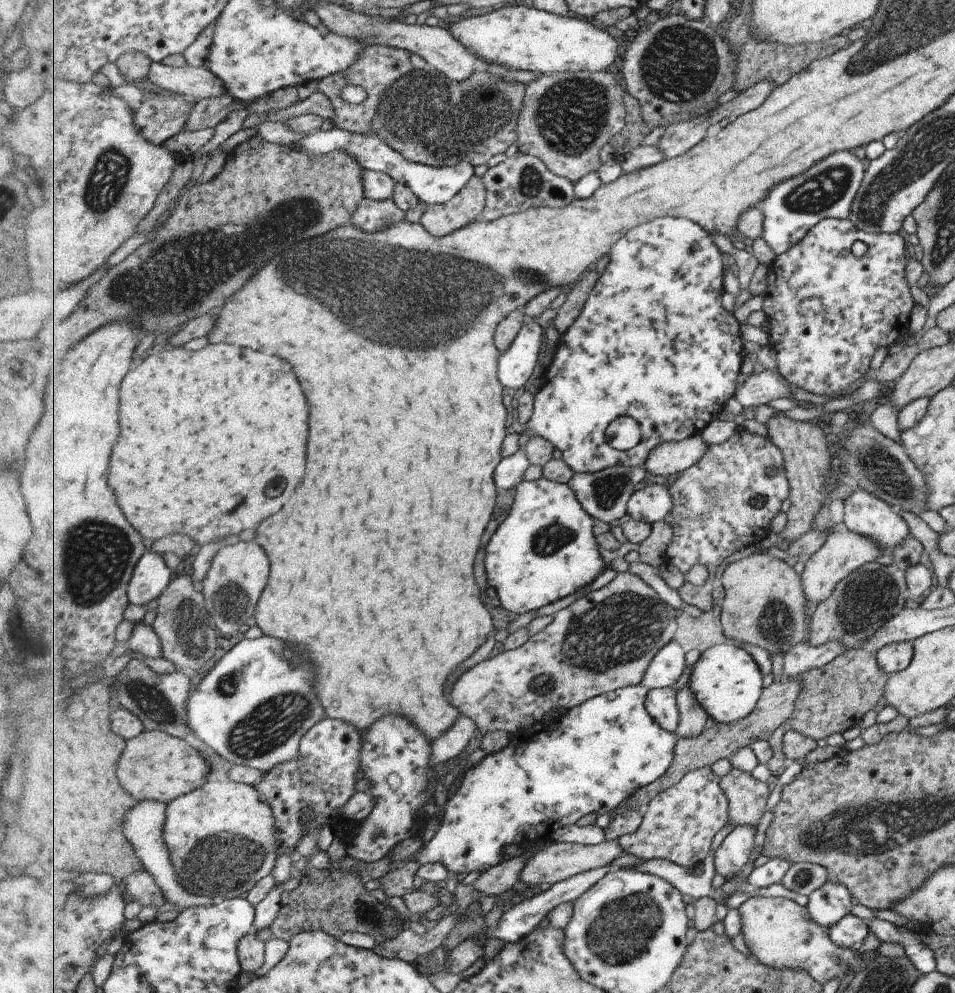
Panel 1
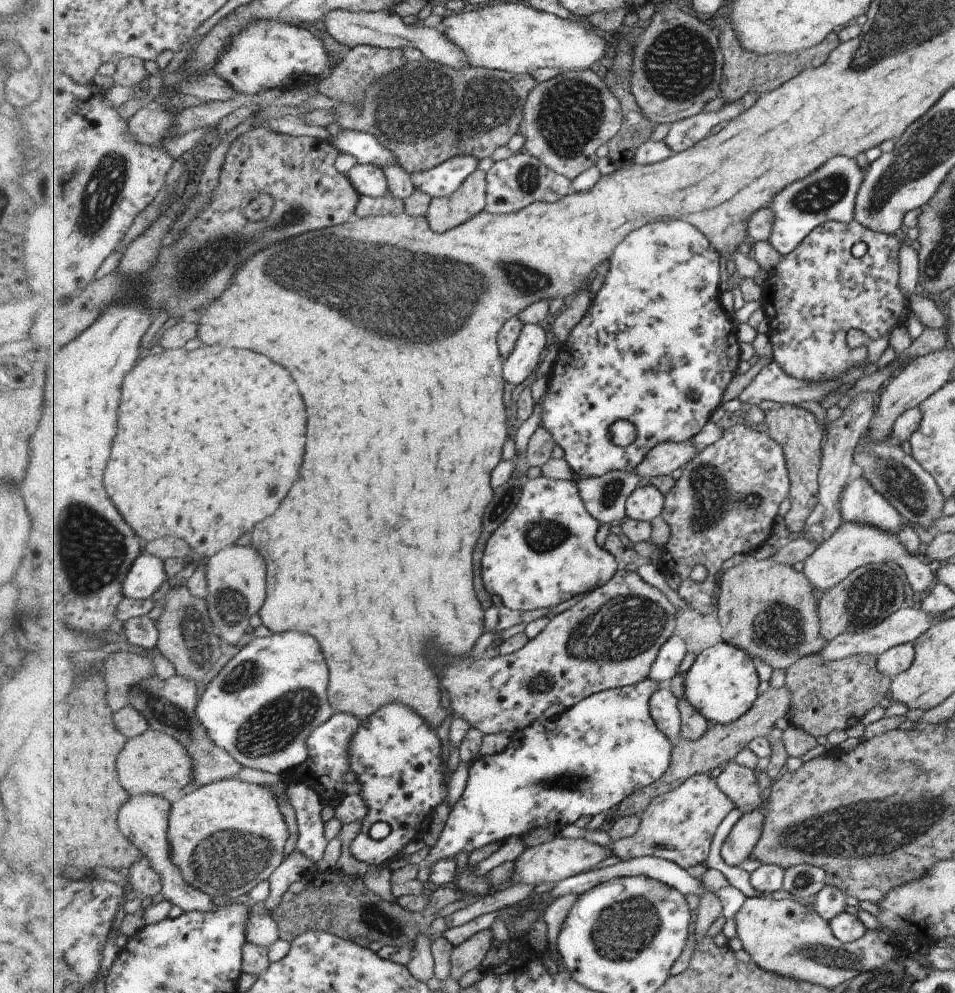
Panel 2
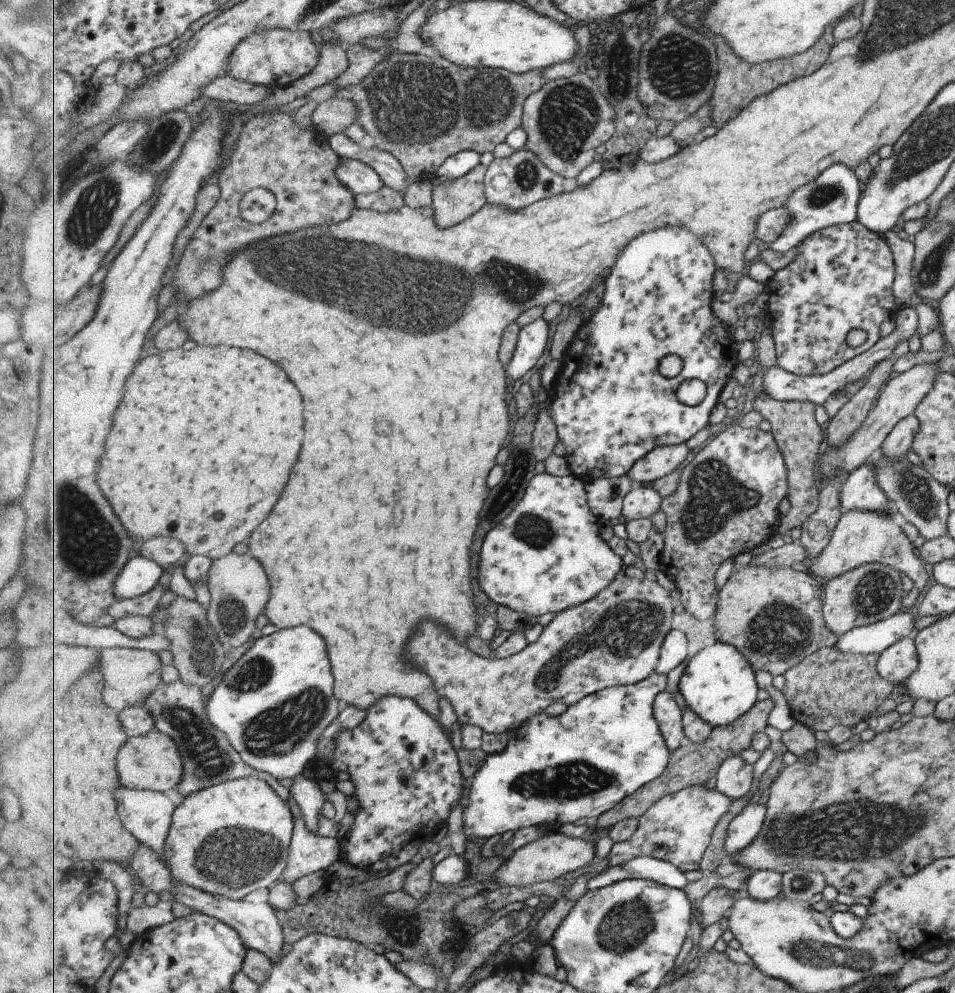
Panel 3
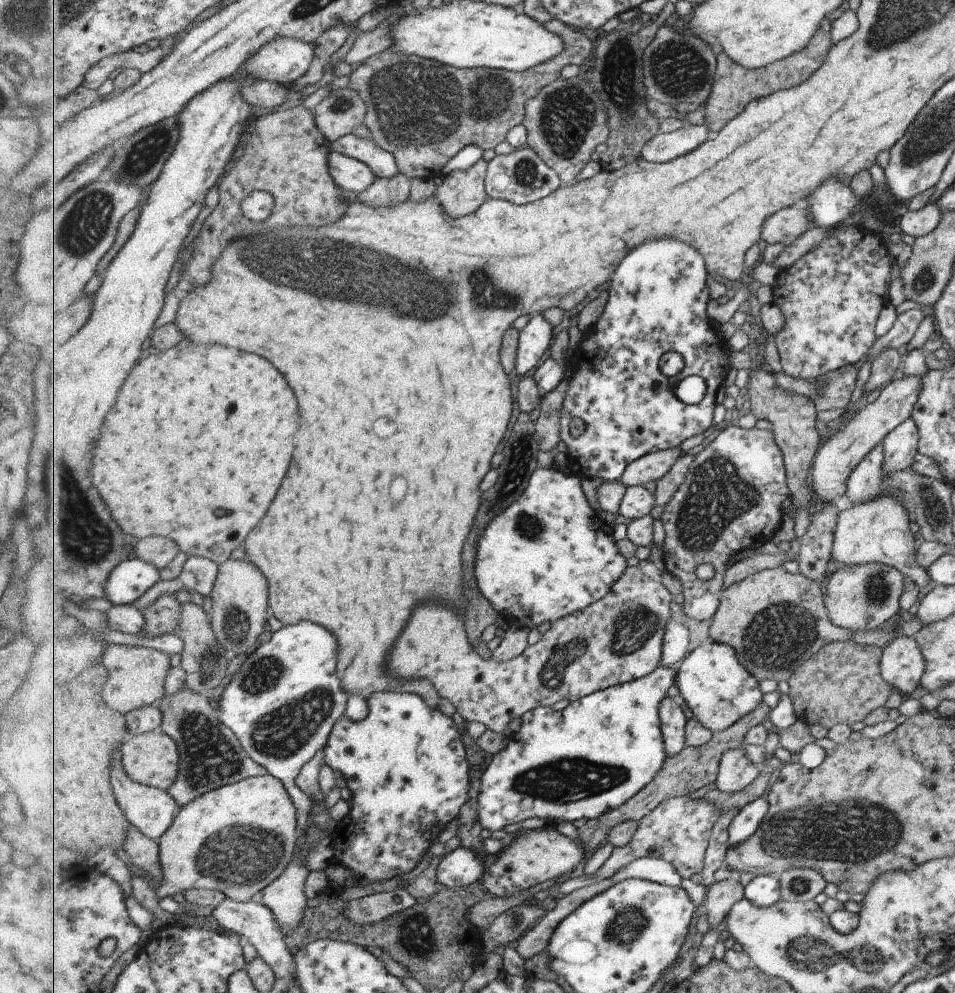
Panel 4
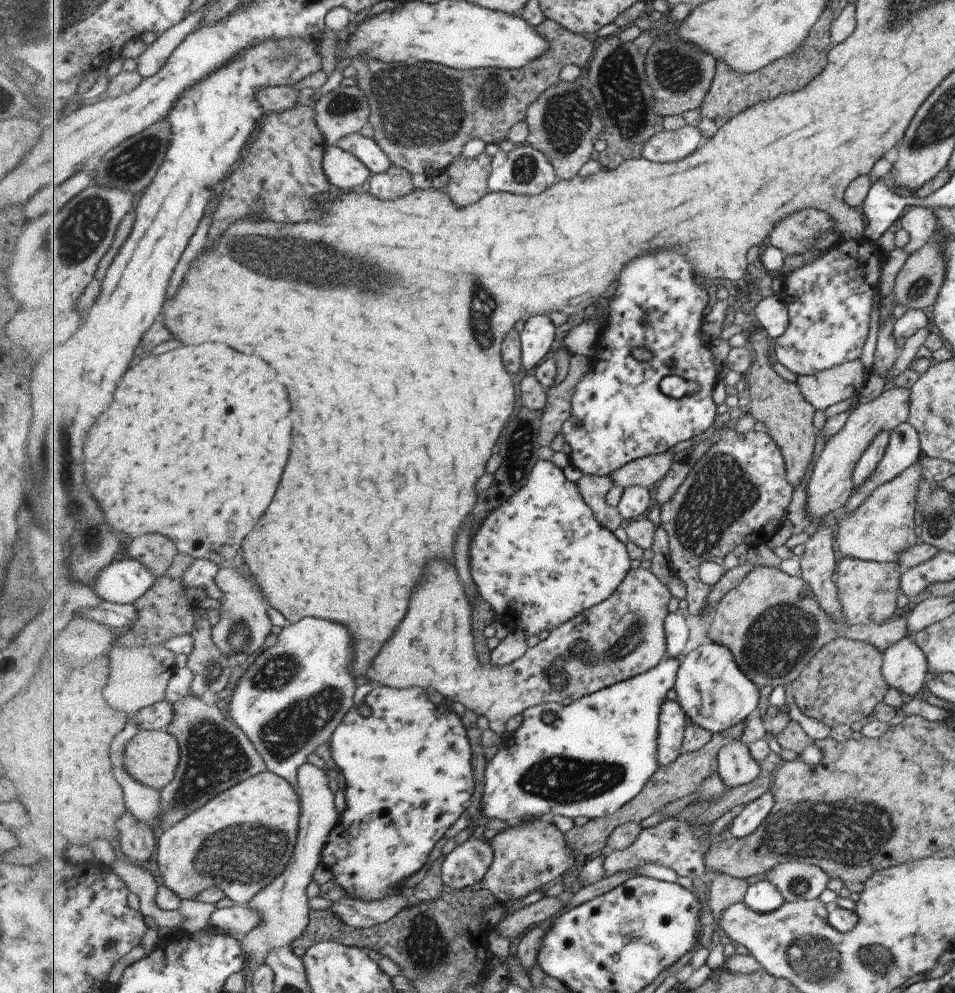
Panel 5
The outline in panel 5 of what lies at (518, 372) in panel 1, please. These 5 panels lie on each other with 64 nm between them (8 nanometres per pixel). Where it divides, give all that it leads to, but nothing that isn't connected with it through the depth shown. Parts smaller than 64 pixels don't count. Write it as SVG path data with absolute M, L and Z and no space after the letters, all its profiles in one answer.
M537 315L525 322L524 329L520 333L522 338L522 359L525 370L531 370L537 366L553 348L557 328L553 330L551 318L545 315Z

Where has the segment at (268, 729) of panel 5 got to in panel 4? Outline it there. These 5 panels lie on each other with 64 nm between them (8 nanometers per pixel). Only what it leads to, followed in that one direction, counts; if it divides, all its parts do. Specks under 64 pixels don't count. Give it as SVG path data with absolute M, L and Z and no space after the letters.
M315 622L284 625L273 633L267 643L259 648L241 666L239 672L231 678L229 684L218 701L220 719L240 738L245 750L276 779L283 781L291 800L297 808L297 829L301 842L297 842L296 850L301 853L308 827L308 816L311 806L310 798L301 788L295 785L301 768L319 752L325 750L330 740L330 734L337 722L346 714L350 694L343 690L341 680L337 676L337 660L339 660L339 640L329 628L321 628Z

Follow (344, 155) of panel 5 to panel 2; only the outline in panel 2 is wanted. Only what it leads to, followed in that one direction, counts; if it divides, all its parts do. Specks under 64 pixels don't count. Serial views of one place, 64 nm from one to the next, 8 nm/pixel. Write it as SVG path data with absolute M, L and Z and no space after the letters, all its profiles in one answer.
M356 162L346 173L361 195L380 197L389 192L389 181L381 168Z

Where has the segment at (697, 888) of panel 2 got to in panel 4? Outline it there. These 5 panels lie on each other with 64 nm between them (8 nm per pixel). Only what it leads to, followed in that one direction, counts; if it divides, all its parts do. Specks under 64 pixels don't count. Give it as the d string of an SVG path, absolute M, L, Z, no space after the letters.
M651 857L632 862L611 879L617 883L627 879L645 879L676 887L679 887L679 884L683 882L681 874L672 864L666 860Z

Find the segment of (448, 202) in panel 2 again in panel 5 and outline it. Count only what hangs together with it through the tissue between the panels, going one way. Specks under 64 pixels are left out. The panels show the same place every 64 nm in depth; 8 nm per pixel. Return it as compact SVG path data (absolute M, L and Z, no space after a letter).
M487 152L475 158L461 153L447 168L449 184L445 190L460 207L478 203L489 192L492 164L493 157Z

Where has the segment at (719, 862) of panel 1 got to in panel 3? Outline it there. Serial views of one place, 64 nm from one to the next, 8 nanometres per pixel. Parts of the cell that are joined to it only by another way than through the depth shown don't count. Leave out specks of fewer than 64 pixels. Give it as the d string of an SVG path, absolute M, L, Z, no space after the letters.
M761 800L744 807L730 822L725 842L726 860L754 842L766 822L767 811L765 800Z

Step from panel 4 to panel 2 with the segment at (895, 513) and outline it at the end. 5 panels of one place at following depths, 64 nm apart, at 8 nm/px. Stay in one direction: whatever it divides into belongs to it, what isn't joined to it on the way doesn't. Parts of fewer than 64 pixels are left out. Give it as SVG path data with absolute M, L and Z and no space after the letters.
M842 520L829 538L806 558L803 571L809 578L814 592L819 596L826 591L826 588L831 588L845 579L857 567L867 563L891 562L891 560L904 572L913 592L920 594L931 586L934 577L933 565L926 560L920 561L916 555L909 554L895 533L884 531L875 525L853 521Z

